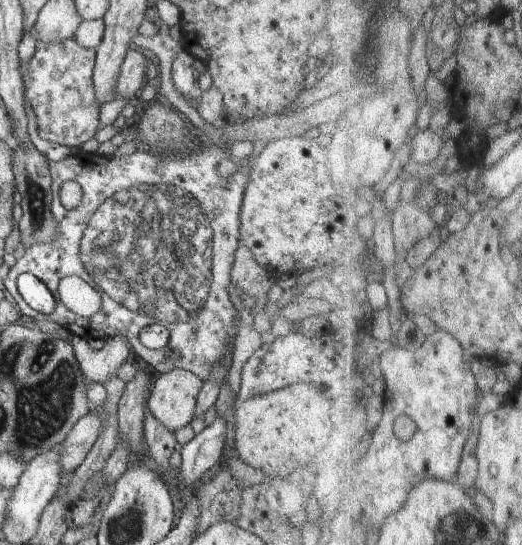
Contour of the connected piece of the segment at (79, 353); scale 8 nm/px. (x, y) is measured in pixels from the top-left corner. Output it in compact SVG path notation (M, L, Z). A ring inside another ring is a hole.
M117 334L115 337L111 337L106 340L107 344L99 350L94 350L88 346L87 340L82 339L77 335L73 335L73 338L70 341L70 344L73 347L76 359L80 364L80 369L84 374L84 379L86 380L86 392L87 392L87 382L89 383L101 383L113 376L117 376L120 368L125 364L127 358L129 358L129 348L131 347L128 340Z

